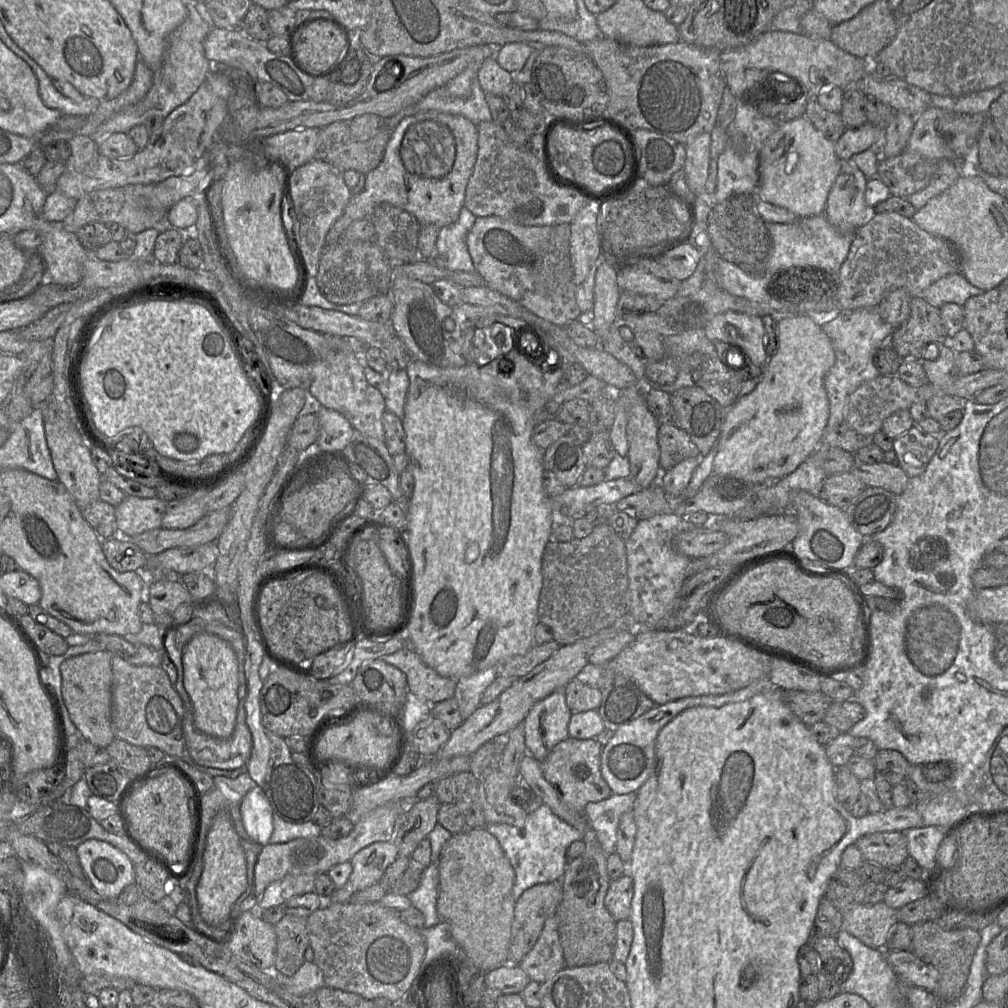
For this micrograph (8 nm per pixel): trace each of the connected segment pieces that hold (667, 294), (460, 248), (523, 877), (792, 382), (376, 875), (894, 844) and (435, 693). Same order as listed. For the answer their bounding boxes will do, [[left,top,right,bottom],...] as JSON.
[[617,260,682,300],[436,207,476,272],[485,804,583,901],[712,314,835,484],[325,841,399,903],[855,831,909,868],[380,638,456,704]]

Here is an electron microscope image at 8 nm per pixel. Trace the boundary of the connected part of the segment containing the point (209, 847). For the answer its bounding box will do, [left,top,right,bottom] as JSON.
[196,811,248,925]

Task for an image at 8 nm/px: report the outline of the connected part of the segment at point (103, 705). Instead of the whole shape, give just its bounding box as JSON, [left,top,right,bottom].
[60,650,115,748]

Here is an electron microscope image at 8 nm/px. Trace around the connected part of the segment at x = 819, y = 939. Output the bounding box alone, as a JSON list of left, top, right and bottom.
[809,936,853,984]

